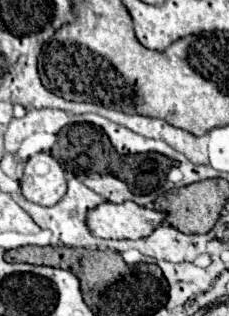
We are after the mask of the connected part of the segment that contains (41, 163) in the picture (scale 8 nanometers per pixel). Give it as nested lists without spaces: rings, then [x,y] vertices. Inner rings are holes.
[[[37,153],[27,159],[21,177],[21,193],[25,199],[39,205],[53,205],[65,195],[65,171],[47,153]]]

